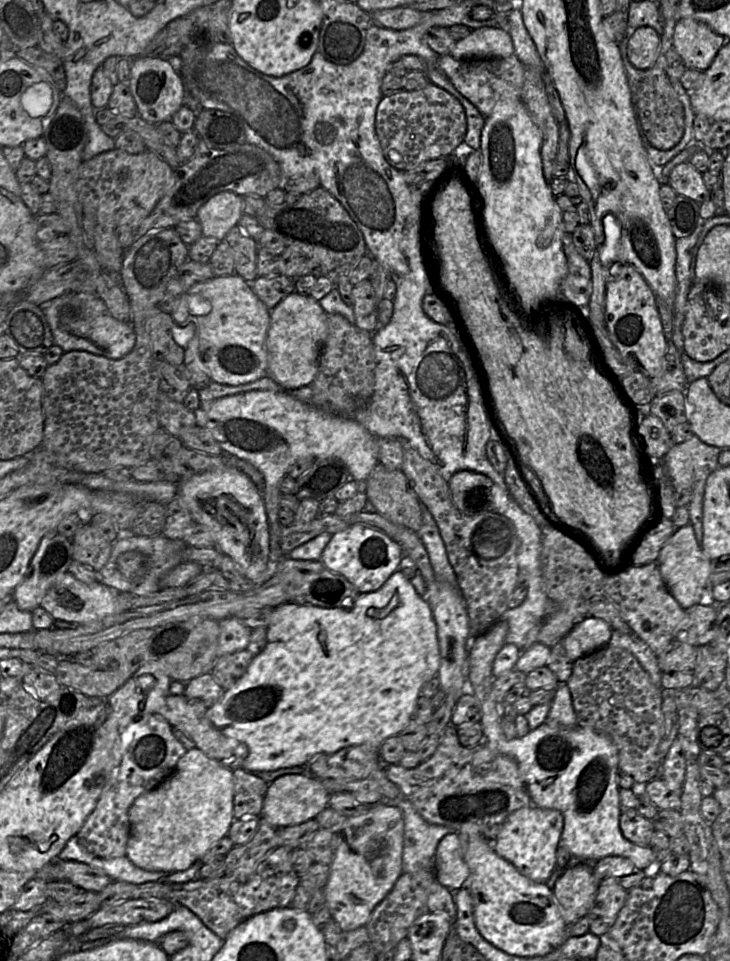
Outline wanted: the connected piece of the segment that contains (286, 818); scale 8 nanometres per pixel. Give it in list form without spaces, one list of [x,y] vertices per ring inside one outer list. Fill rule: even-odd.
[[[309,773],[283,775],[269,784],[261,817],[272,826],[285,828],[303,823],[315,818],[327,806],[330,792],[323,786],[321,780]]]

